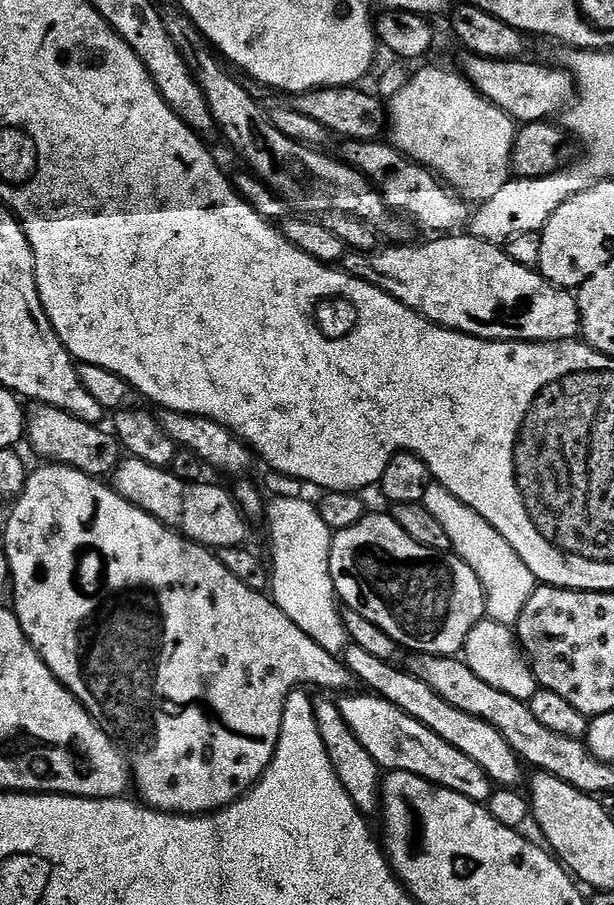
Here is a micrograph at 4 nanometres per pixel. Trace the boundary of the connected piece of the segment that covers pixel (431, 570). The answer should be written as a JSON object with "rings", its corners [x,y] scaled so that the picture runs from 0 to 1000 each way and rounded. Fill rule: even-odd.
{"rings":[[[594,568],[577,581],[546,589],[537,634],[549,660],[568,676],[590,678],[653,716],[691,725],[754,722],[765,696],[790,684],[788,653],[779,634],[739,612],[687,603],[635,568]]]}

